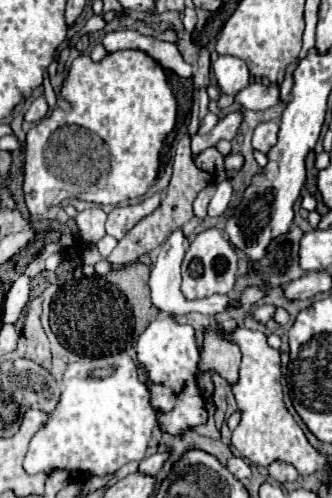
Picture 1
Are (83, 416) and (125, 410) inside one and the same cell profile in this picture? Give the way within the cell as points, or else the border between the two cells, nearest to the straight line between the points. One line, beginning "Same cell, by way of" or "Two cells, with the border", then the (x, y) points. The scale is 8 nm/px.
Same cell, by way of (104, 410)

